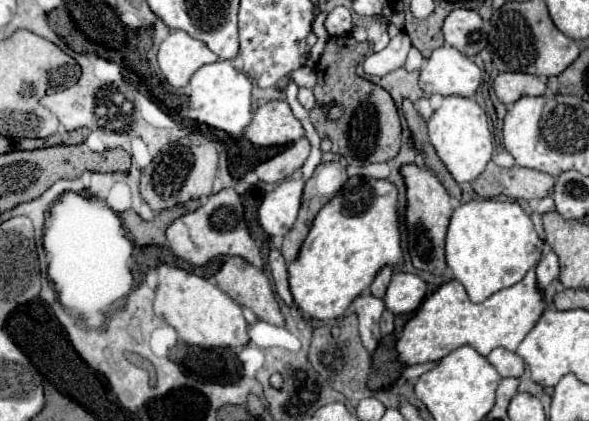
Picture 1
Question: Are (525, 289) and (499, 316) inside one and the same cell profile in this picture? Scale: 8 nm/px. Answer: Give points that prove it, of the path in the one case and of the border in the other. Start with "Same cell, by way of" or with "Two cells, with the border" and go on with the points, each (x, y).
Same cell, by way of (515, 301)

